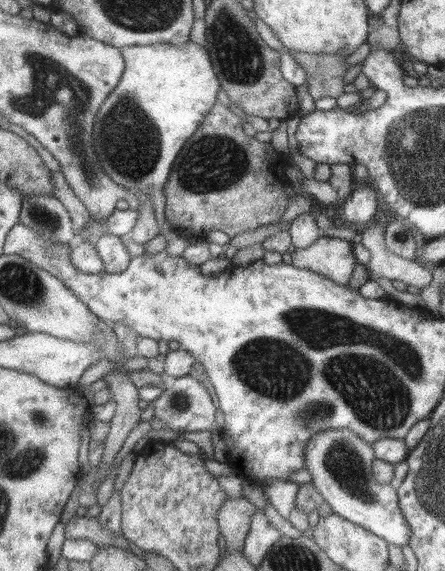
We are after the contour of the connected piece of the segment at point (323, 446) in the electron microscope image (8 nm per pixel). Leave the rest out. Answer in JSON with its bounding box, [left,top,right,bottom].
[304,429,411,546]

